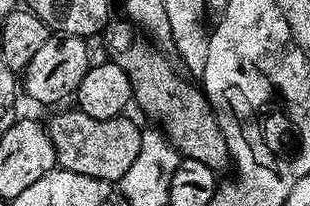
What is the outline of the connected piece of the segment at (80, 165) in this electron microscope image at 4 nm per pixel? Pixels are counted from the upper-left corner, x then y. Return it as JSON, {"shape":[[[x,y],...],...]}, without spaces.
{"shape":[[[71,108],[63,114],[54,114],[48,121],[48,131],[55,148],[57,165],[68,172],[80,172],[80,176],[92,176],[111,184],[121,183],[132,168],[136,156],[140,156],[143,127],[137,126],[127,116],[96,120],[83,110]]]}

